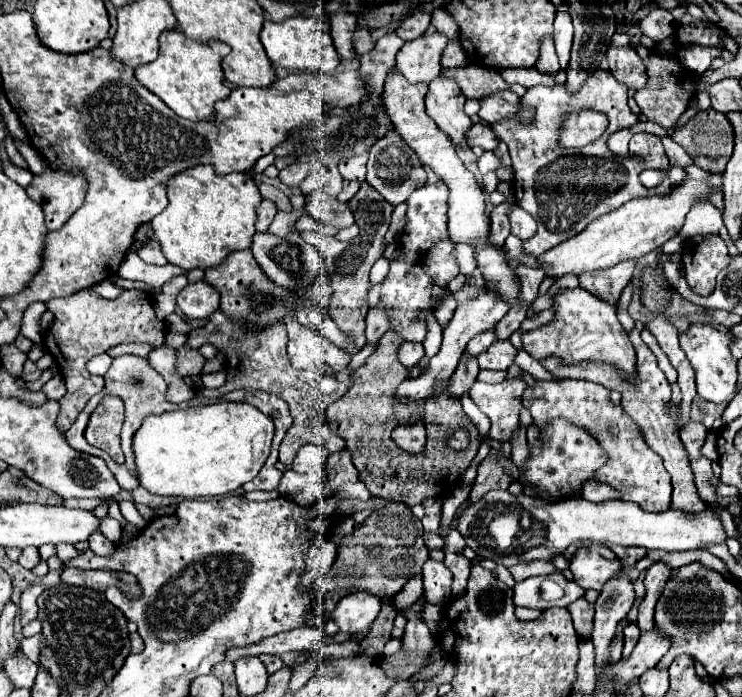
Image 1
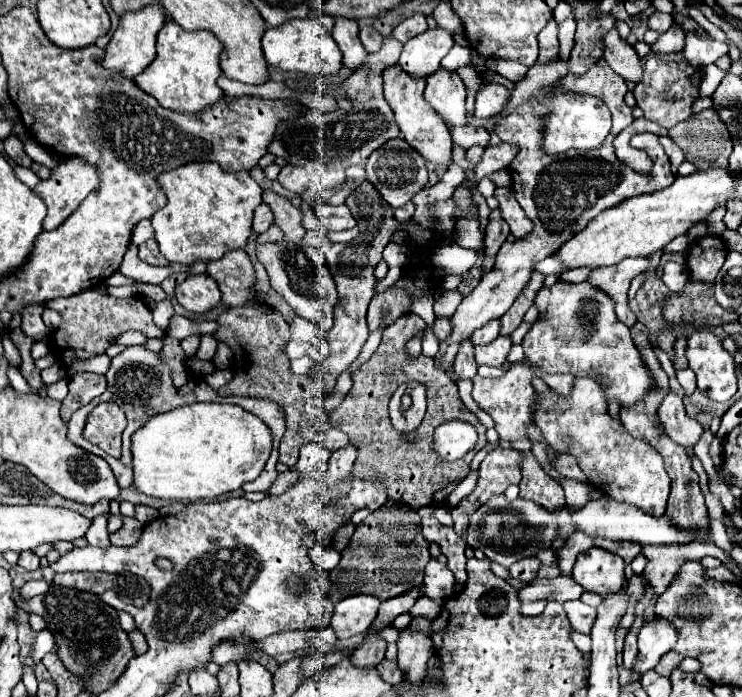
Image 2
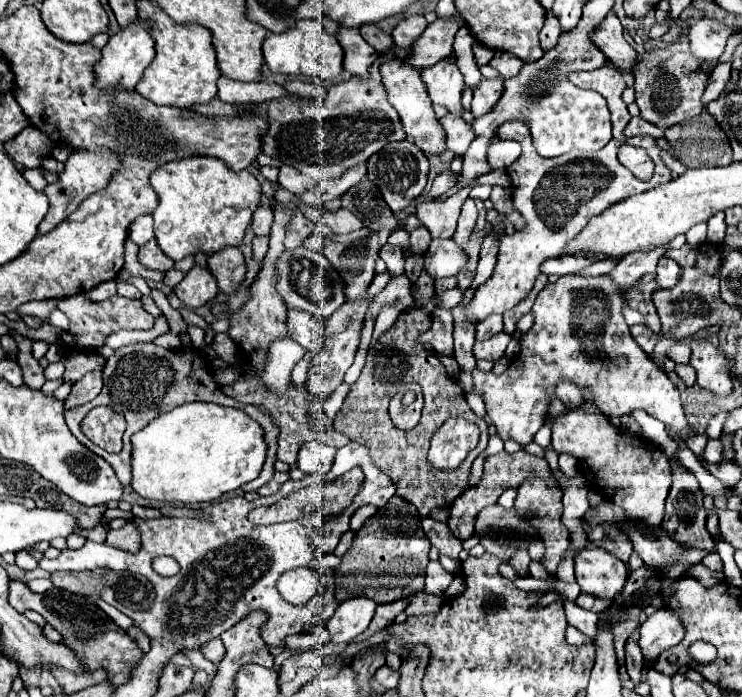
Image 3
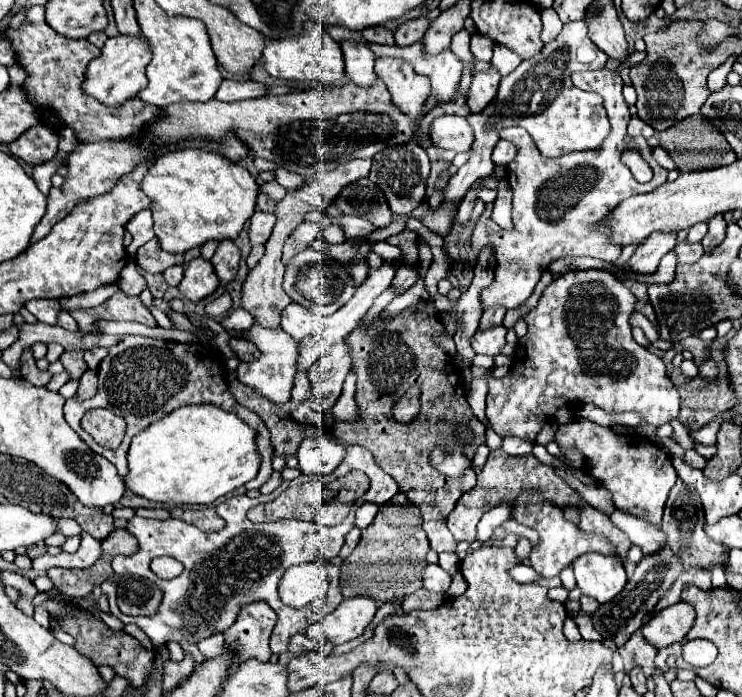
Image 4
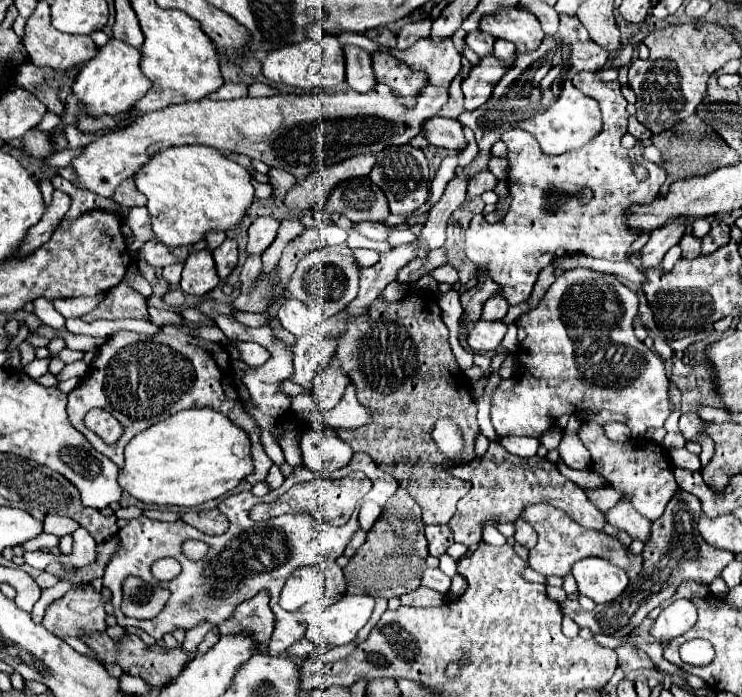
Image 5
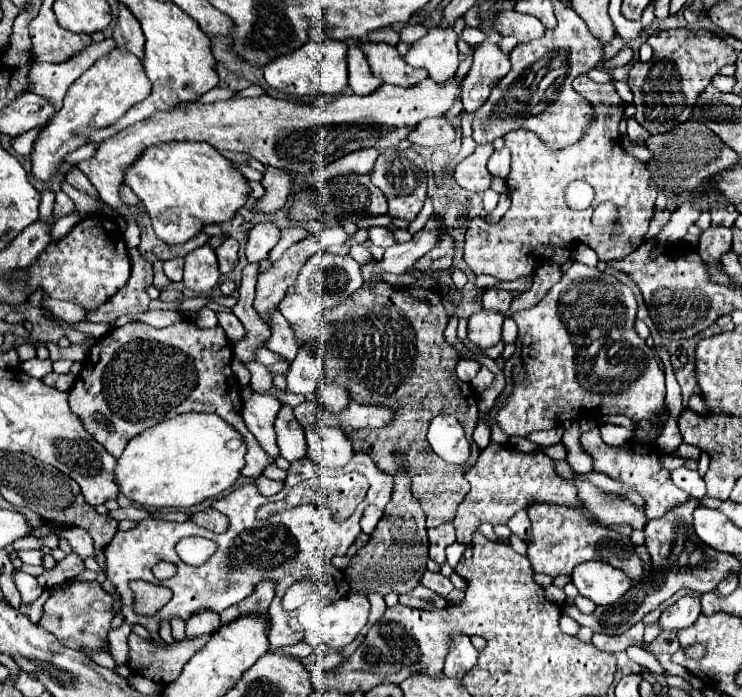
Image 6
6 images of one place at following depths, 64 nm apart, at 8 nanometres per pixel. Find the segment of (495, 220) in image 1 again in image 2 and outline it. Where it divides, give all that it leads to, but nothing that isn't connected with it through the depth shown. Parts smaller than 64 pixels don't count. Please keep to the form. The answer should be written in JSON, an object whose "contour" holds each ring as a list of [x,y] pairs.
{"contour":[[[498,208],[490,212],[490,218],[488,220],[490,222],[488,222],[486,232],[484,232],[484,264],[482,264],[482,274],[490,272],[494,268],[496,252],[500,250],[500,246],[504,244],[504,240],[510,234],[510,228],[508,228],[508,224],[502,218],[502,214],[500,214]]]}

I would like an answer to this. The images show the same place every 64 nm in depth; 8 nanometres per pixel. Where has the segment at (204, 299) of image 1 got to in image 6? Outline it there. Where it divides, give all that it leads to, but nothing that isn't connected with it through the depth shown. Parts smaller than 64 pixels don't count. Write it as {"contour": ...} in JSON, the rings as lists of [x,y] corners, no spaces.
{"contour":[[[204,244],[196,250],[192,250],[186,258],[184,264],[184,286],[196,292],[206,292],[210,290],[218,280],[220,280],[220,270],[218,270],[218,260],[214,254],[214,248]]]}

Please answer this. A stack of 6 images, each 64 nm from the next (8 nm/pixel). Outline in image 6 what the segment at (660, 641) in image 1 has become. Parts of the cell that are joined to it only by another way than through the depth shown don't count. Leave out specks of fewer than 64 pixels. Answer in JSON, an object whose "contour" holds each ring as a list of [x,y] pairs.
{"contour":[[[682,596],[676,604],[666,608],[660,616],[660,626],[664,630],[682,630],[696,622],[700,616],[700,598],[698,596]]]}

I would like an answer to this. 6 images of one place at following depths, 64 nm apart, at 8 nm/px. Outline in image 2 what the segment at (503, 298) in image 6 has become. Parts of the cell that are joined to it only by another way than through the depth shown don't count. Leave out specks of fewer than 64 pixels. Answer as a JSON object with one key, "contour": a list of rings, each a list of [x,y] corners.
{"contour":[[[490,320],[488,324],[484,324],[484,328],[478,328],[472,334],[472,342],[486,344],[486,342],[492,342],[494,338],[498,338],[498,334],[500,334],[500,320]]]}

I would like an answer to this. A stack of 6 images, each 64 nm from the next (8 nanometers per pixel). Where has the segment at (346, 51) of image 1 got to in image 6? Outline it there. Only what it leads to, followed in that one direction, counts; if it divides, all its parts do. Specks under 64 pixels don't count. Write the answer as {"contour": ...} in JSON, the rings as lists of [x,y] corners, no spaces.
{"contour":[[[350,46],[350,50],[348,50],[348,72],[350,72],[348,84],[354,90],[354,94],[364,96],[364,94],[370,94],[384,84],[378,76],[372,74],[362,50],[356,46]]]}

